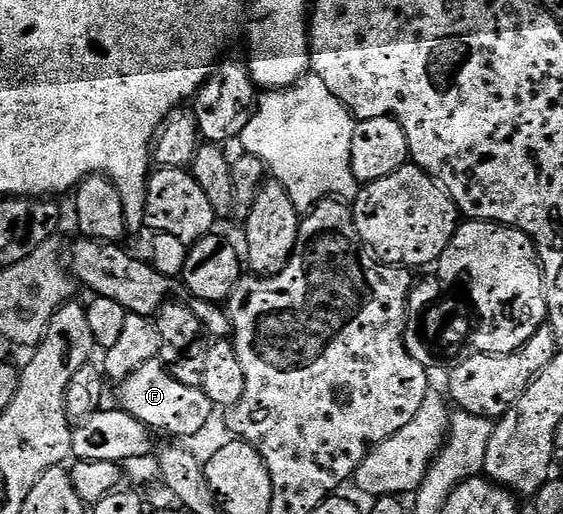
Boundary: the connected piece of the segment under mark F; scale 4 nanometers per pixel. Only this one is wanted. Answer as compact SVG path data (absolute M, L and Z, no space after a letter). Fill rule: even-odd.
M161 360L145 361L136 371L121 378L118 389L118 401L125 413L130 413L140 423L144 423L151 431L163 429L170 437L194 437L206 429L210 416L216 413L214 404L204 395L199 387L184 387L162 364Z

